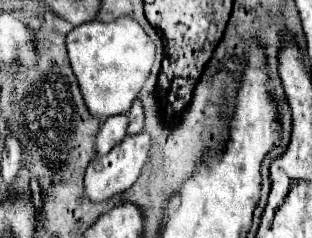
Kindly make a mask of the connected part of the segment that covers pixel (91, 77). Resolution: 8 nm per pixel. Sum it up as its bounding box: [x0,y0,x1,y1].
[66,16,156,118]

